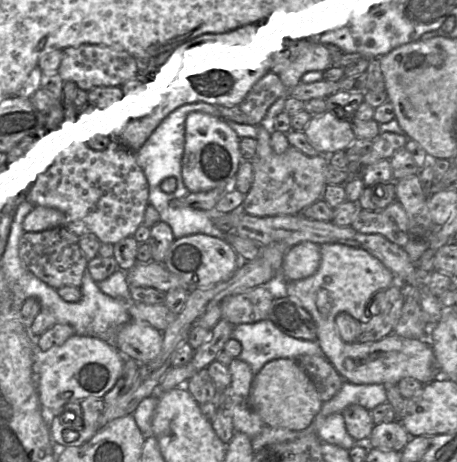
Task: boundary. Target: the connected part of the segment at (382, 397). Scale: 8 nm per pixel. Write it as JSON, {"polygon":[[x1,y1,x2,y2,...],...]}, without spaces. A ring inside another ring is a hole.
{"polygon":[[344,381,339,392,324,402,315,418,325,418,333,413,342,413,350,405,358,404,370,412,378,405,387,402,384,384,354,384]]}

